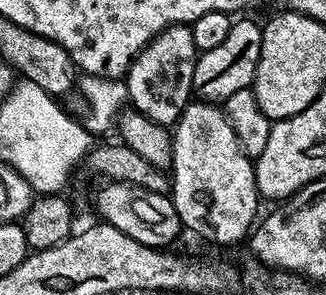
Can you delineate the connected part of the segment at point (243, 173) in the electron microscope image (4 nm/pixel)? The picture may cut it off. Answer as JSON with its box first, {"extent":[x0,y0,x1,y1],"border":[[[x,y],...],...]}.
{"extent":[170,100,262,246],"border":[[[203,100],[190,101],[175,122],[171,136],[170,197],[180,217],[181,227],[185,231],[193,230],[212,242],[221,242],[224,246],[230,245],[231,242],[240,242],[243,238],[245,241],[257,221],[256,209],[262,205],[262,199],[256,192],[256,168],[253,159],[240,147],[240,138],[234,132],[230,120],[224,115],[223,109]]]}

